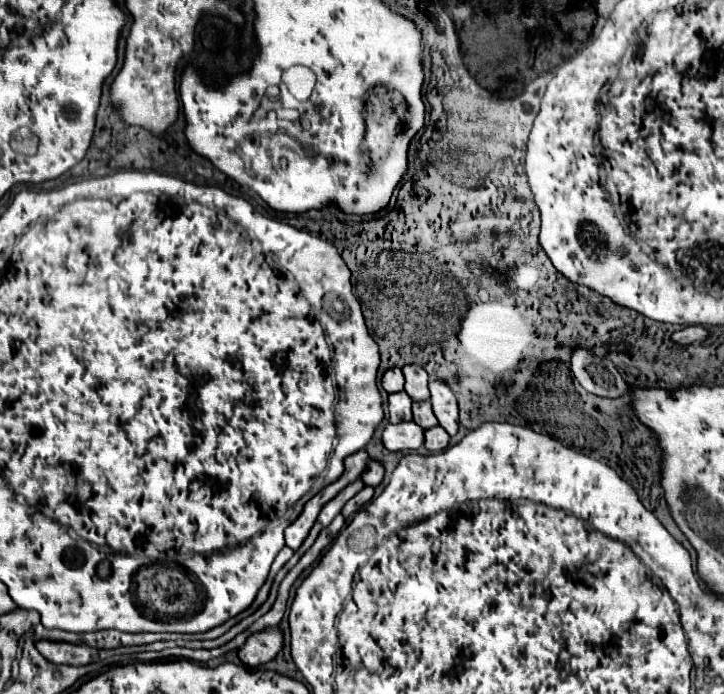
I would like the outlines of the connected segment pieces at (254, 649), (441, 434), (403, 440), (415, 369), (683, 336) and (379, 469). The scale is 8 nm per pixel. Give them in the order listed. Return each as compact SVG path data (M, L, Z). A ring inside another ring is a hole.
M265 629L261 633L251 635L243 649L239 649L239 659L247 665L247 667L259 667L267 661L271 661L283 647L283 635L281 631L275 629Z
M439 425L425 431L425 449L427 451L437 453L437 451L447 449L447 445L449 445L449 435L445 431L441 431Z
M413 421L387 425L383 445L387 451L419 451L423 447L423 429Z
M407 365L403 367L403 375L405 375L405 393L413 401L427 401L429 399L429 375L425 373L425 369L421 369L419 365Z
M685 327L685 329L675 331L671 335L671 341L679 343L679 345L689 345L689 343L703 341L705 337L707 337L707 329L703 329L703 327Z
M369 461L367 469L361 473L361 481L369 487L377 487L383 479L383 465L377 461Z

